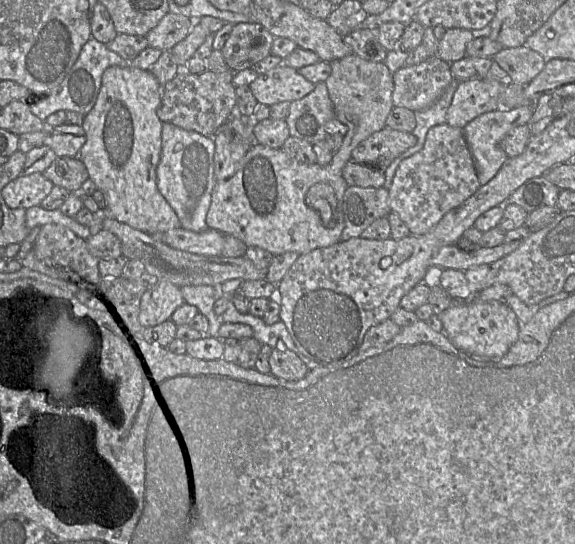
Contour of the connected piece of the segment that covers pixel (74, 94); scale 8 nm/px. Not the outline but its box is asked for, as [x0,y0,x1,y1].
[30,36,132,121]

